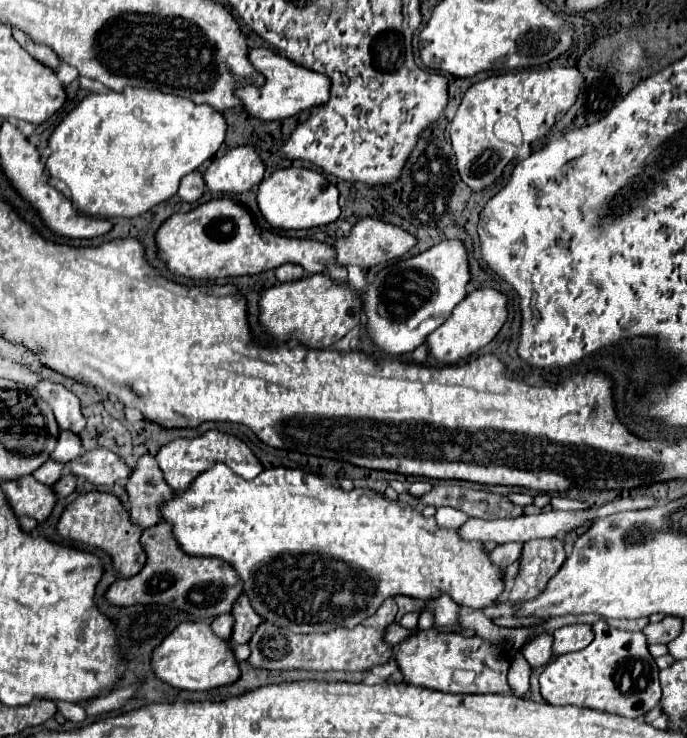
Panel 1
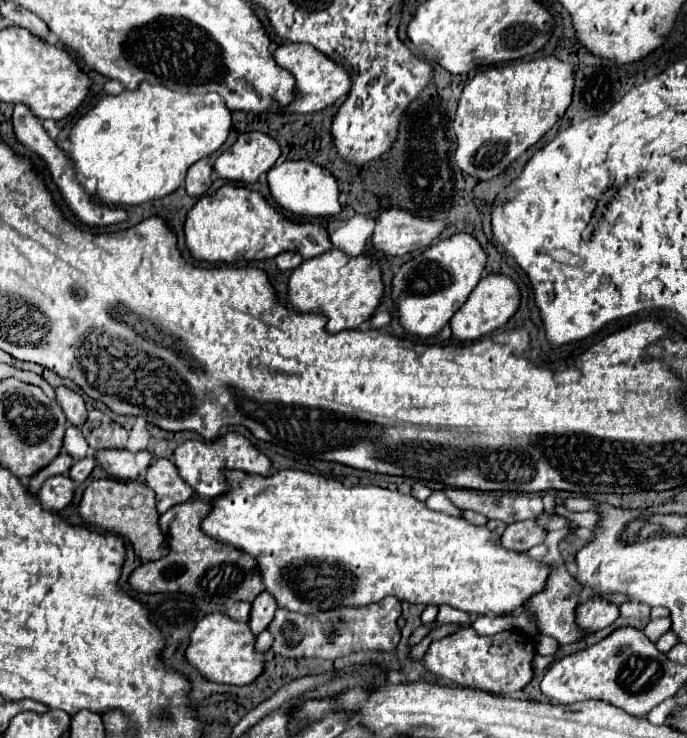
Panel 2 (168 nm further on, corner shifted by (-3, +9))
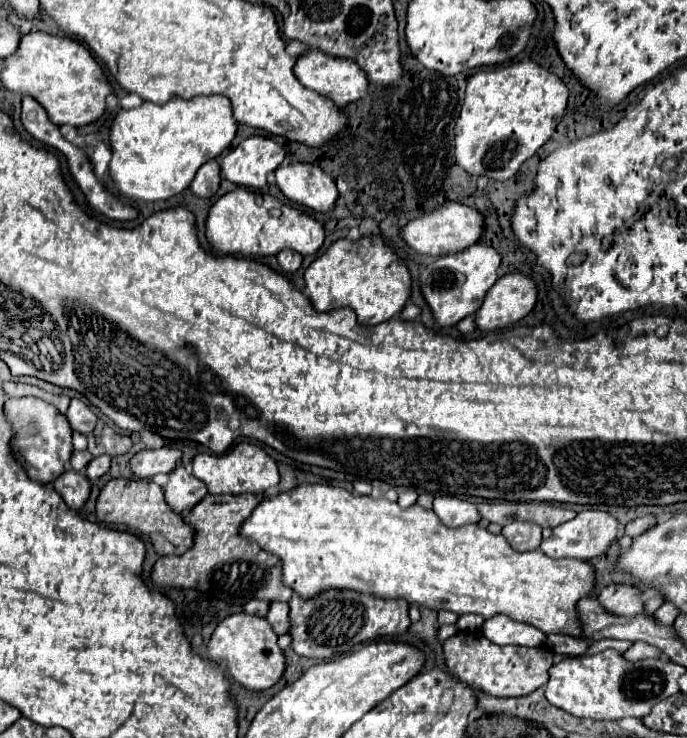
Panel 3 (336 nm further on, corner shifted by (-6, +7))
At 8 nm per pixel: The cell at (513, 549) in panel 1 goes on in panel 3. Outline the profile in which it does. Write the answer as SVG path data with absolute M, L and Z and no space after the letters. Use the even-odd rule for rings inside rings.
M515 521L505 525L501 533L515 551L533 551L541 545L541 527L537 523Z

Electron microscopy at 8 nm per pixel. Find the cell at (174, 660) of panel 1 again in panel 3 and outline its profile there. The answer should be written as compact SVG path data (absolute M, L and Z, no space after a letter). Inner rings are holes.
M247 613L229 615L219 623L209 641L209 657L213 661L227 659L229 677L251 691L265 691L273 687L285 673L285 655L277 645L277 635L267 619L251 617Z

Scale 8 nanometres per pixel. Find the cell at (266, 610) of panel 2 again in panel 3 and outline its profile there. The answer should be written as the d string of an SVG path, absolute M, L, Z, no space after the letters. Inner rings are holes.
M271 603L271 611L267 613L267 621L273 625L277 635L285 635L289 631L289 603Z

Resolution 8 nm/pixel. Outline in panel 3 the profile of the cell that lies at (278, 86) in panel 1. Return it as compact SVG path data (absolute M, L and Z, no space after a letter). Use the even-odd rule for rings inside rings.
M309 51L309 53L301 55L297 59L295 73L297 73L297 79L305 87L309 87L309 89L333 99L339 107L345 107L349 103L355 103L355 101L363 99L367 95L367 89L369 89L369 81L365 81L367 75L363 73L363 69L353 59L329 57L329 55L323 55L319 51Z

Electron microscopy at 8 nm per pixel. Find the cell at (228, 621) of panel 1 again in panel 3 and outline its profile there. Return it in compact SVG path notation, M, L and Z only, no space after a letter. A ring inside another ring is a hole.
M251 599L249 603L245 603L245 613L249 615L255 615L255 617L265 617L267 611L269 611L269 601L261 601L261 599Z

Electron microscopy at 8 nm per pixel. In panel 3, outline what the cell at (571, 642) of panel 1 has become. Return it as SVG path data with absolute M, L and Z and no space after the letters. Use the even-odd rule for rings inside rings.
M609 585L599 593L599 603L615 615L643 613L643 591L635 585Z

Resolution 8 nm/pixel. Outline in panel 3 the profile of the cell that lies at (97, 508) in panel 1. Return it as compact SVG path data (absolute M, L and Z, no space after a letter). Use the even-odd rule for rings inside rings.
M111 479L97 499L97 519L105 525L119 527L131 533L141 533L151 539L159 555L183 555L193 547L195 529L183 521L183 515L175 513L163 495L163 487L143 479Z

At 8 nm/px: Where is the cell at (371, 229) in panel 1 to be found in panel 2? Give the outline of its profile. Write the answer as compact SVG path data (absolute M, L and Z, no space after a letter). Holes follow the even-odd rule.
M386 209L376 219L372 245L386 255L406 255L428 247L444 227L444 221L428 221L402 209Z

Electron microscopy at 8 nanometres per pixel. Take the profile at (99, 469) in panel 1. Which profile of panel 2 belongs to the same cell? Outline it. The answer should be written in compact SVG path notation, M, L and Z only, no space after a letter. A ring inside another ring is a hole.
M98 449L94 459L114 479L136 479L148 469L154 457L148 451L130 453L126 449Z

